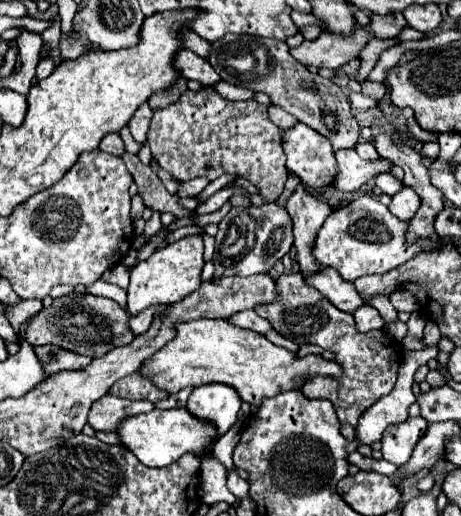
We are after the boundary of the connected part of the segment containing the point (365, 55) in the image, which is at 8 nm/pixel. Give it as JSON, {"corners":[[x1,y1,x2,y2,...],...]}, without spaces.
{"corners":[[374,37,360,53,361,66,355,79,360,83,364,82,379,60,381,53,398,43,397,38,384,41]]}

